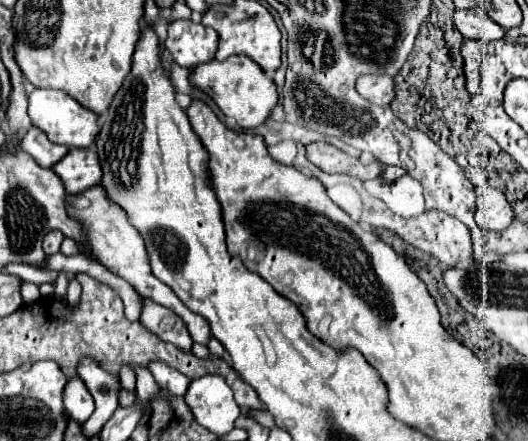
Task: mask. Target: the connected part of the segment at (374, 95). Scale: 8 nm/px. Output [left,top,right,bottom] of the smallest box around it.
[356,75,394,107]

